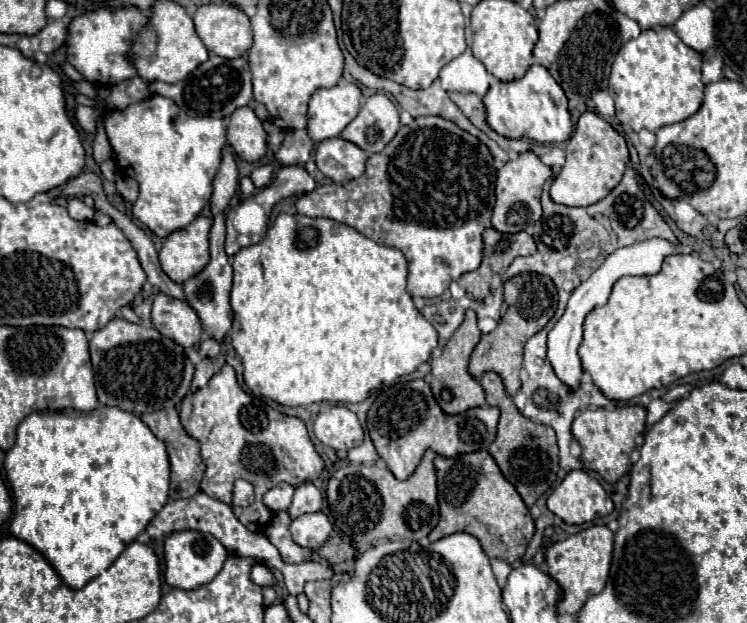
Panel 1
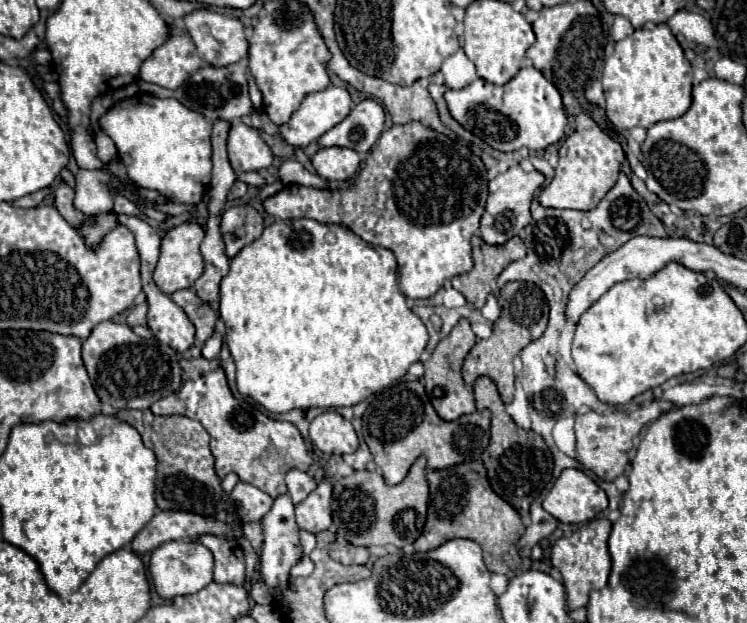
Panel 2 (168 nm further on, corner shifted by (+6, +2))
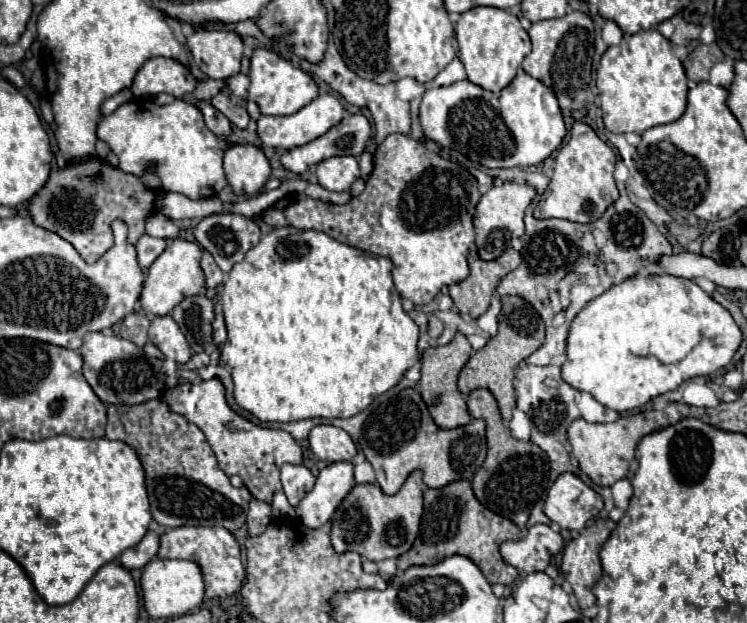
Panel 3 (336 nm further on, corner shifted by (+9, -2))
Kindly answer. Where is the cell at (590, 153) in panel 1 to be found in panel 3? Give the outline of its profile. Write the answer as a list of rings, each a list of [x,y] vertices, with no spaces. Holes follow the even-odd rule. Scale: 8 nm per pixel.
[[[575,122],[569,142],[559,148],[555,158],[555,174],[535,206],[535,218],[565,218],[573,222],[595,222],[611,202],[619,198],[613,170],[617,154],[589,128],[585,122]]]

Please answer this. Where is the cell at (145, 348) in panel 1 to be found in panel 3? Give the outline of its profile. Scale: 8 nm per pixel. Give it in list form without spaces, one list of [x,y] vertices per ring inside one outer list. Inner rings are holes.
[[[87,332],[83,336],[83,376],[99,396],[103,404],[123,406],[123,404],[143,404],[147,400],[155,400],[165,392],[165,374],[161,362],[145,356],[143,348],[133,342],[103,332]]]

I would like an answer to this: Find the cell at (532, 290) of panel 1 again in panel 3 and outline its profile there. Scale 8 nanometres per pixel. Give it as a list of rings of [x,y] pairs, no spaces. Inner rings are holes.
[[[503,296],[501,298],[501,314],[499,314],[499,332],[495,338],[487,342],[485,348],[473,352],[469,362],[463,366],[459,374],[459,390],[463,394],[469,394],[475,388],[487,388],[493,392],[501,416],[505,422],[511,420],[511,412],[515,408],[515,392],[513,392],[513,380],[515,380],[515,368],[521,360],[525,360],[529,354],[533,354],[539,346],[545,342],[545,326],[539,316],[539,312],[523,298],[519,296]]]

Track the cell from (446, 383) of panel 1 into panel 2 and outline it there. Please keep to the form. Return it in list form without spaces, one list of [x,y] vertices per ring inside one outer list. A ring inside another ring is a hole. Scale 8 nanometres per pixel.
[[[460,320],[454,330],[450,332],[450,336],[446,336],[444,340],[438,342],[438,346],[434,348],[432,356],[428,362],[424,362],[424,384],[426,384],[426,392],[428,392],[428,398],[434,406],[434,410],[438,412],[440,418],[444,420],[456,420],[464,414],[472,414],[476,412],[476,406],[474,406],[474,394],[472,394],[472,388],[468,388],[462,380],[462,362],[466,358],[466,354],[472,350],[472,346],[476,344],[476,336],[470,328],[470,322],[468,320]]]

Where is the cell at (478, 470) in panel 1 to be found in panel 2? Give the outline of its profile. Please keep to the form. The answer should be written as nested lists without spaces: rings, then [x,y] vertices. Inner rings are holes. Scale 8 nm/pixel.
[[[466,462],[446,470],[428,470],[430,484],[428,518],[422,536],[414,542],[416,552],[434,550],[448,540],[466,538],[480,544],[484,550],[484,562],[490,572],[512,574],[522,568],[522,558],[518,554],[518,540],[524,534],[524,524],[520,514],[504,502],[488,484],[486,468],[482,462]]]

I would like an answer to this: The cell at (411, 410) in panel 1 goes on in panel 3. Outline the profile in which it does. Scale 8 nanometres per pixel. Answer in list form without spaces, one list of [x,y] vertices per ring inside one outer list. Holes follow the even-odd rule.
[[[405,388],[379,404],[363,424],[359,438],[363,454],[377,472],[377,482],[385,494],[395,494],[413,470],[423,472],[423,482],[429,488],[441,488],[461,478],[473,478],[485,460],[485,422],[471,420],[467,426],[441,430],[415,388]]]

